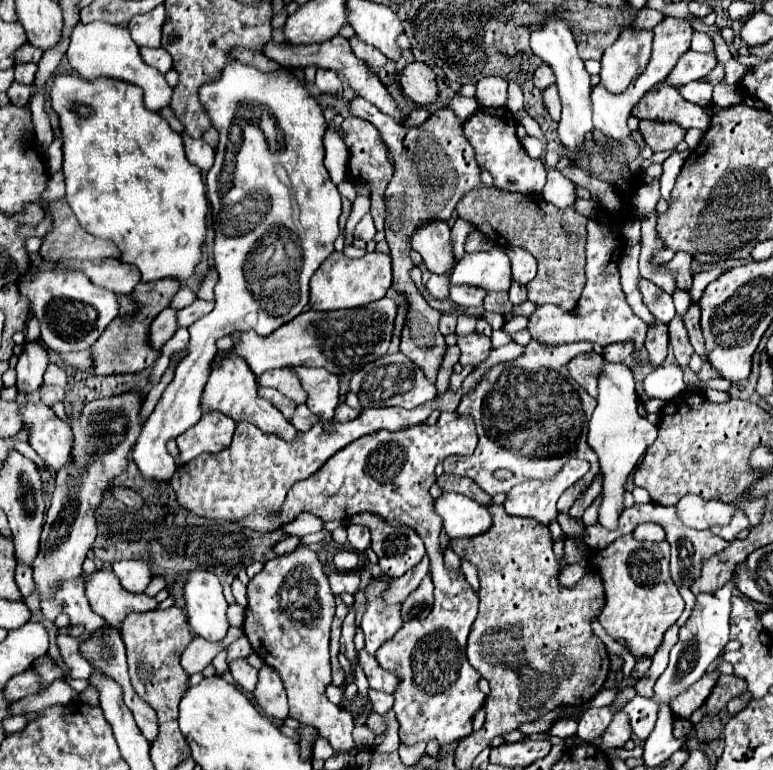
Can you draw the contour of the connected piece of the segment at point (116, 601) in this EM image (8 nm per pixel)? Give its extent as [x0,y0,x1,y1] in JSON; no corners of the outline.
[85,569,157,627]

